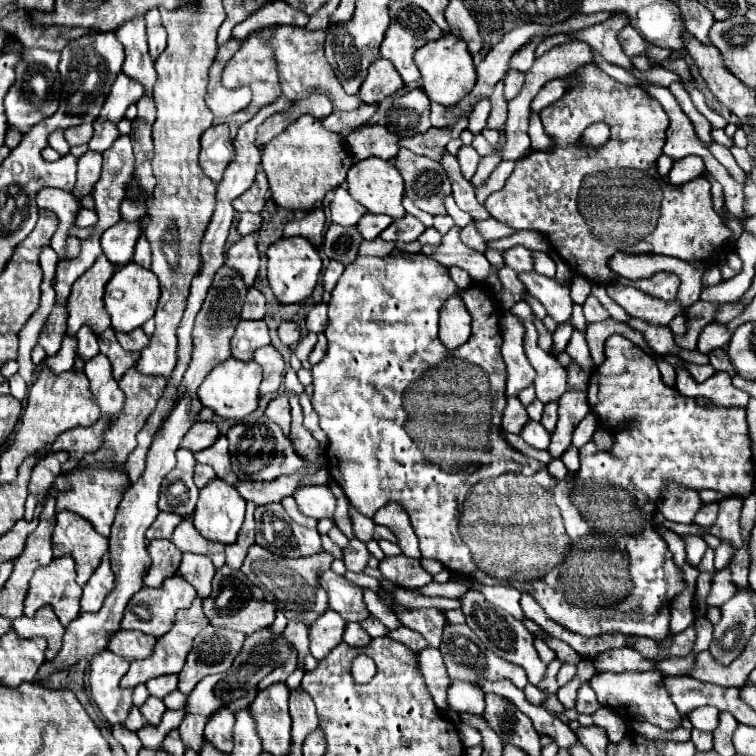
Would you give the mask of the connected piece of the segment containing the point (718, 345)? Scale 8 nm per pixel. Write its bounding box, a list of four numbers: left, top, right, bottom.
[697,323,731,353]

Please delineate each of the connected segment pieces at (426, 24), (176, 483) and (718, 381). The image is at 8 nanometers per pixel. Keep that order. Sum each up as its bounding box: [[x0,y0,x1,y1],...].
[[381,1,443,85],[159,449,199,517],[675,367,750,407]]

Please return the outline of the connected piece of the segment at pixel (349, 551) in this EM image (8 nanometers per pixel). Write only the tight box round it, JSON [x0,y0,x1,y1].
[343,539,371,573]

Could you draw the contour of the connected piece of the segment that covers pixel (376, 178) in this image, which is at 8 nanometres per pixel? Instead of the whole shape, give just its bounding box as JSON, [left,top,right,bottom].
[347,157,405,219]

